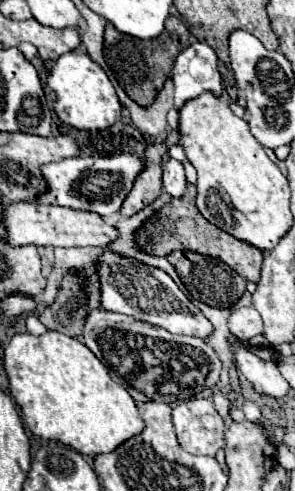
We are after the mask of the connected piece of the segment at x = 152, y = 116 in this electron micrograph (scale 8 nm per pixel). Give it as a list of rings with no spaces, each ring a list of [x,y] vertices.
[[[172,76],[164,82],[162,90],[154,98],[152,106],[126,106],[130,110],[130,118],[134,126],[144,134],[158,138],[168,130],[166,114],[170,108],[174,108],[174,82]]]

